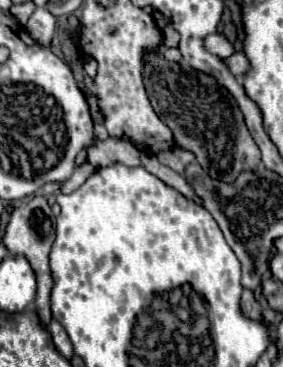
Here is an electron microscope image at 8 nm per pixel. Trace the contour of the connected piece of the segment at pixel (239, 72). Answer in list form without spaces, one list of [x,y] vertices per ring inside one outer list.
[[[243,51],[233,53],[233,57],[229,57],[227,65],[229,65],[229,69],[231,69],[231,73],[233,73],[235,77],[245,77],[245,75],[249,73],[249,59],[245,57]]]

